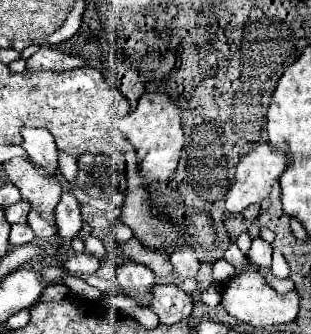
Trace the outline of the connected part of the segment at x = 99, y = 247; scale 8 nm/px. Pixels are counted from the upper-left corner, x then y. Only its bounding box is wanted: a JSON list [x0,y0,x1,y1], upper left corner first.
[78,233,105,261]

